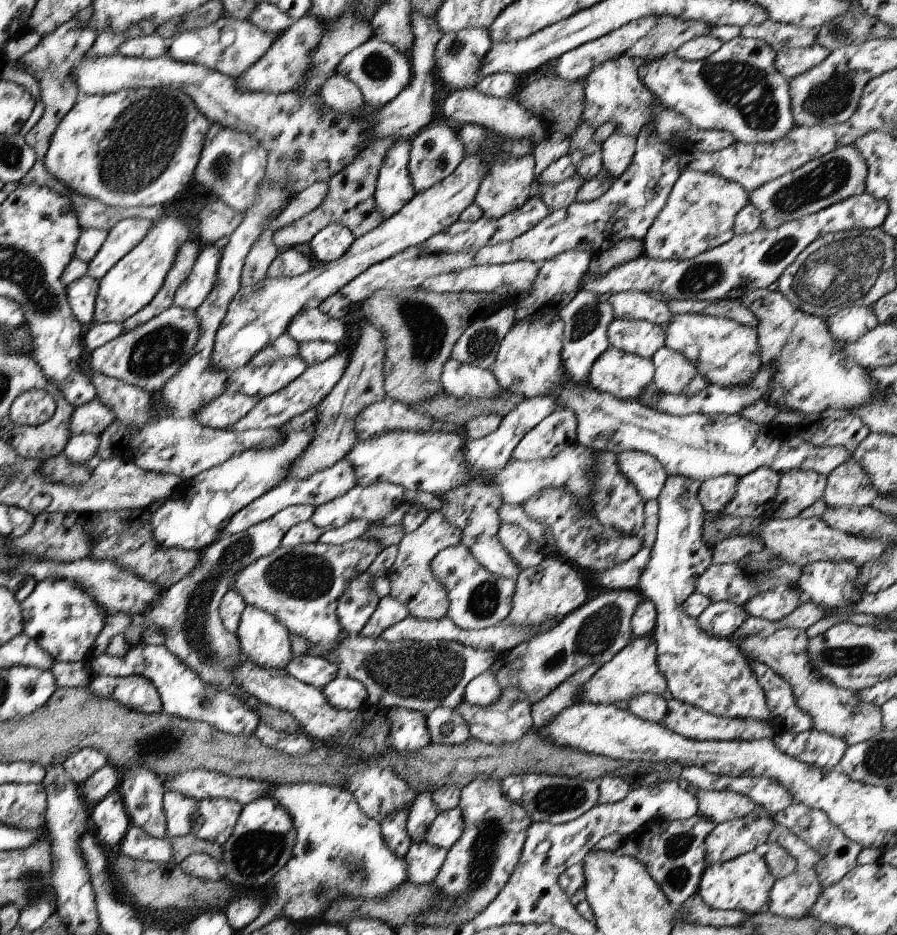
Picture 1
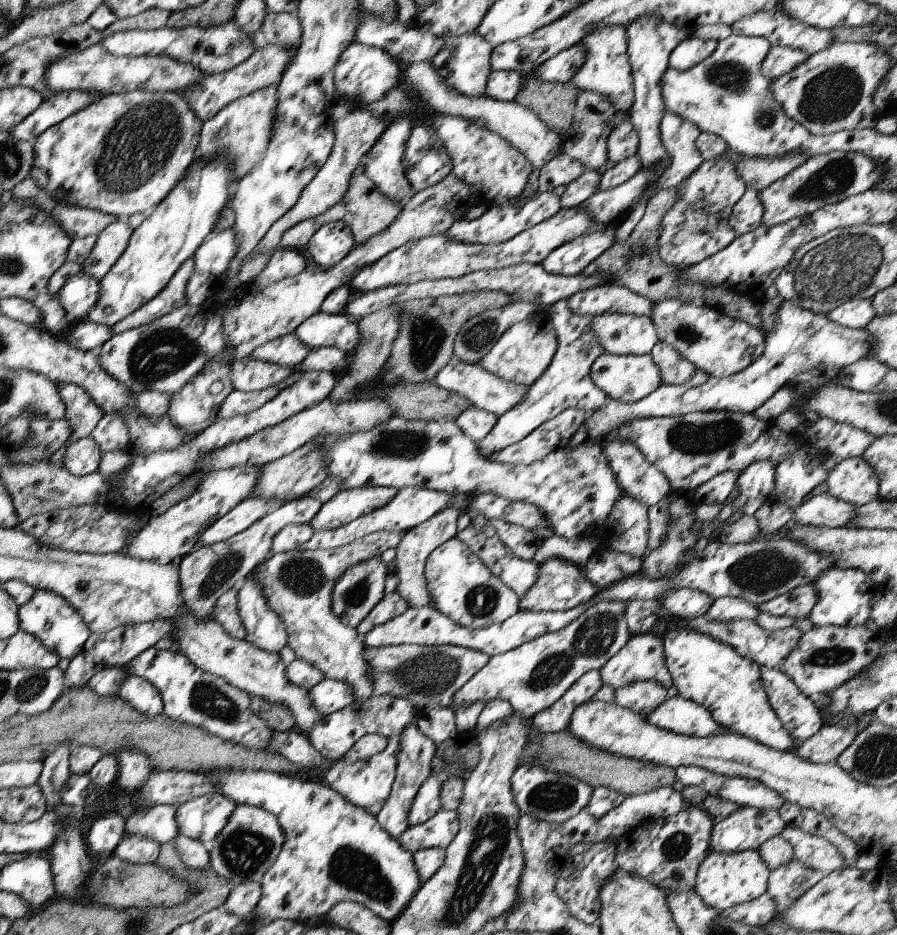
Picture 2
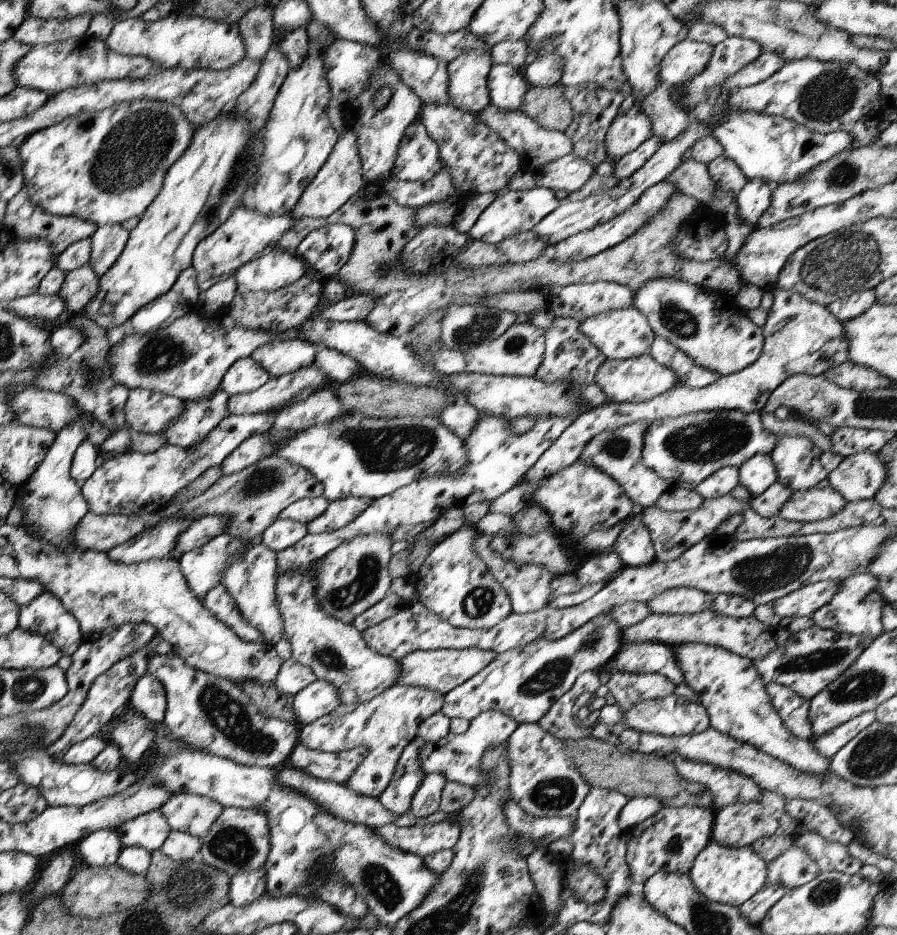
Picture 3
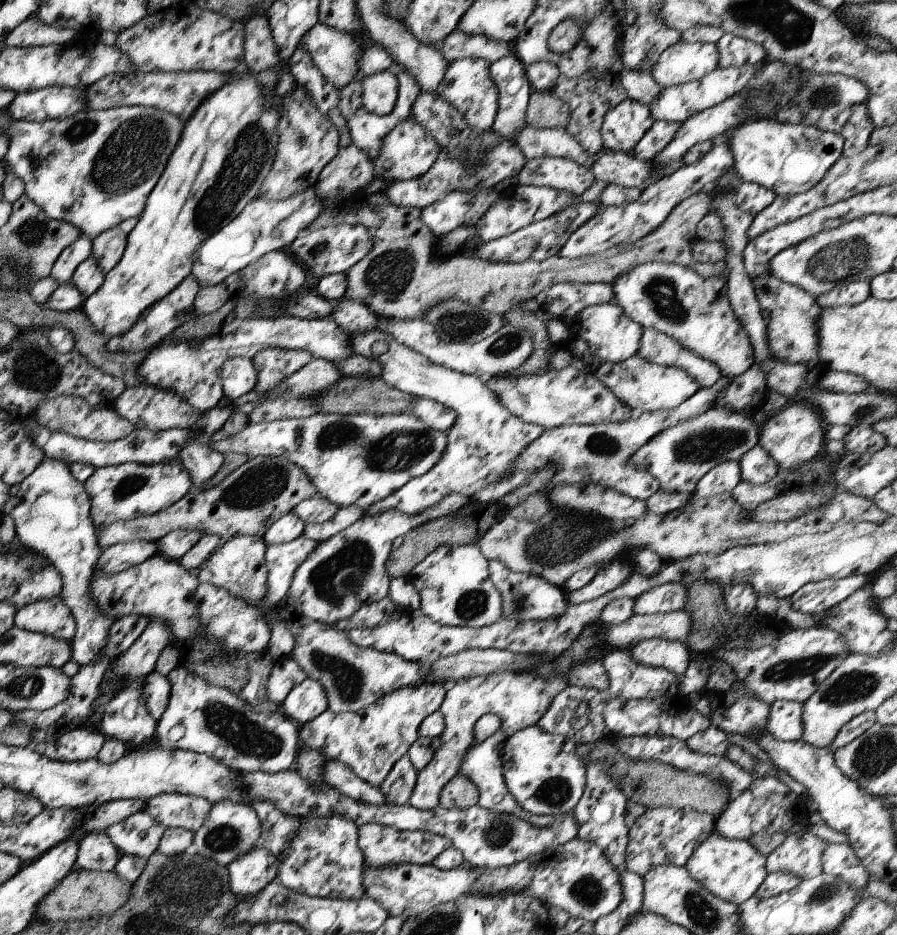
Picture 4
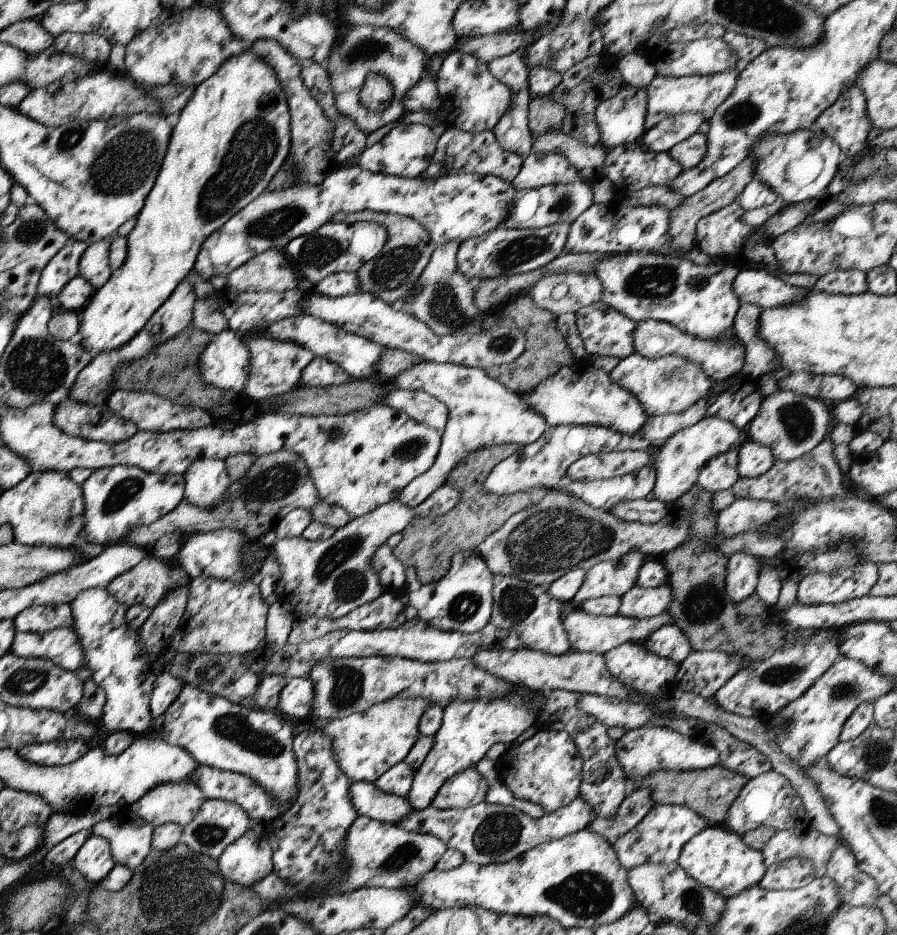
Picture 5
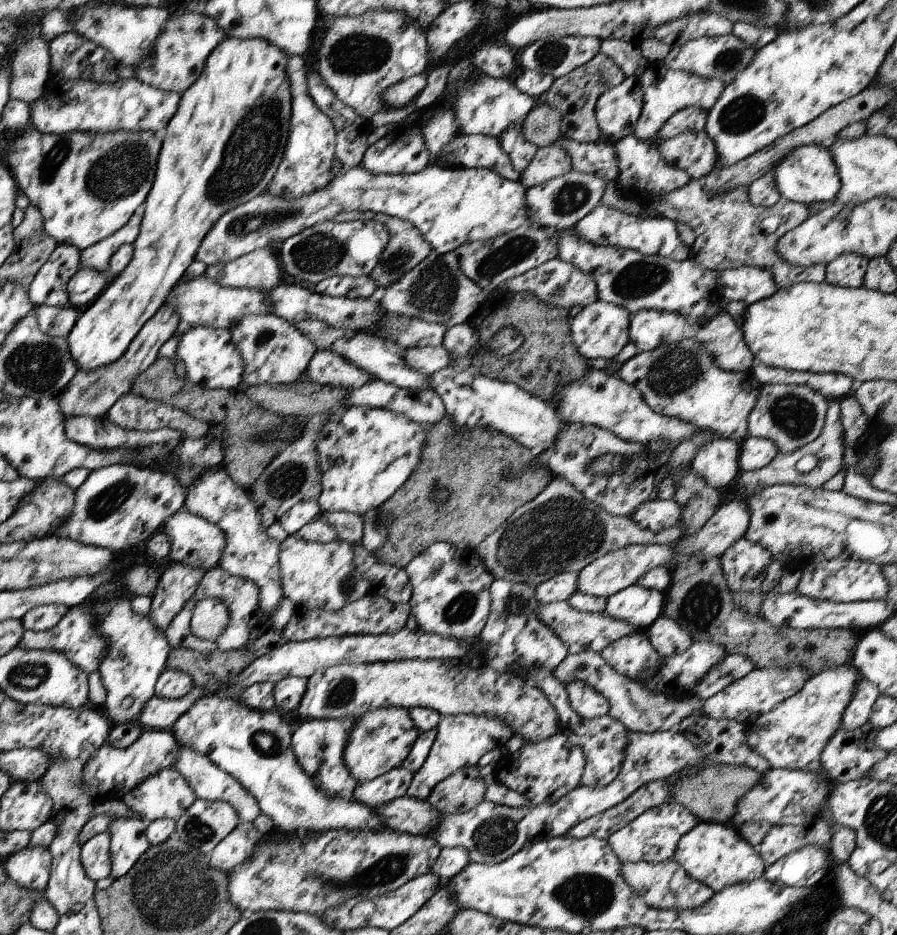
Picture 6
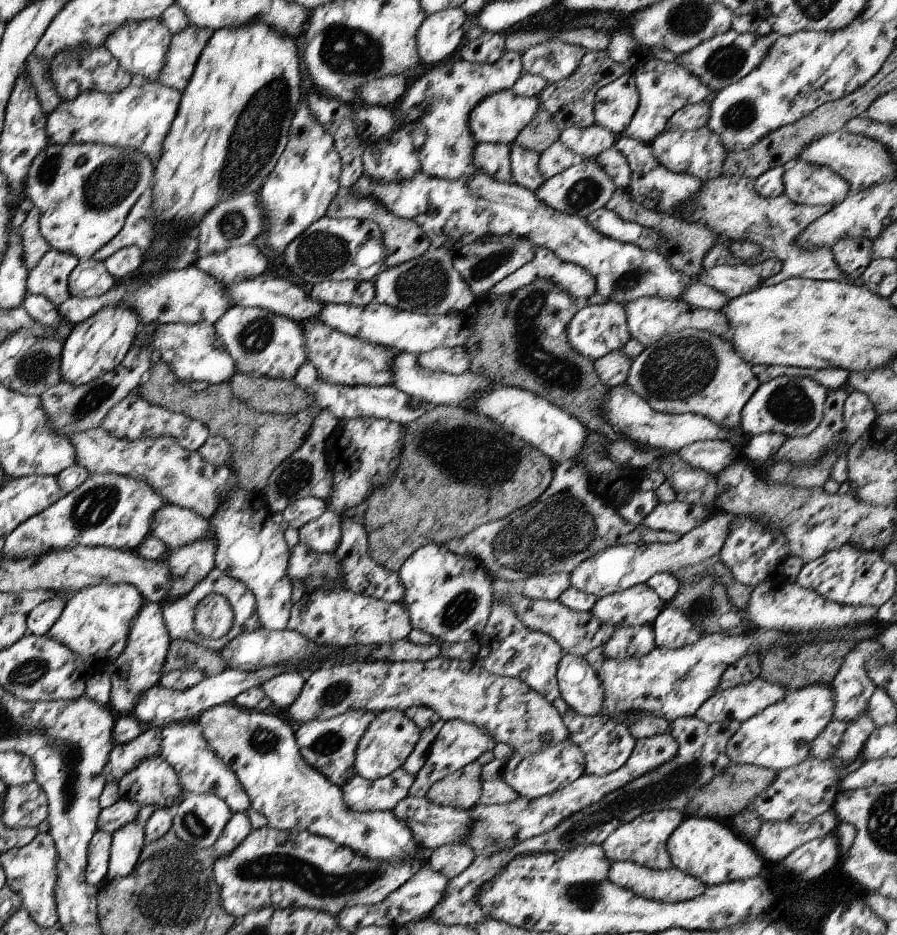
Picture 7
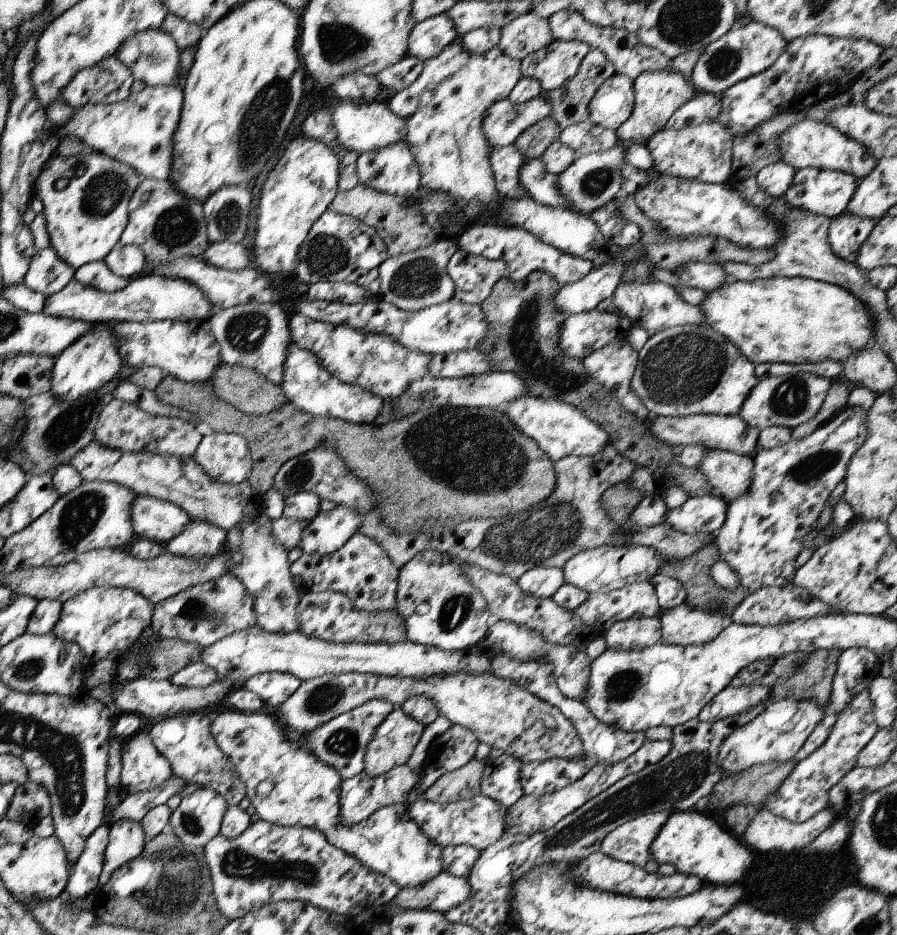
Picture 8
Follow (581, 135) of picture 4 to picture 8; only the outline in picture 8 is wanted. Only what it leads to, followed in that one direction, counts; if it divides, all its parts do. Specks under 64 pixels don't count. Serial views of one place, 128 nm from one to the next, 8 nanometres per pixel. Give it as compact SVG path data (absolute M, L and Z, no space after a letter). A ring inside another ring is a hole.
M590 48L589 52L581 59L577 72L573 78L570 78L570 81L567 81L562 87L542 93L543 98L550 104L549 116L561 129L587 119L590 98L595 94L599 85L613 73L613 65L605 58L603 52Z

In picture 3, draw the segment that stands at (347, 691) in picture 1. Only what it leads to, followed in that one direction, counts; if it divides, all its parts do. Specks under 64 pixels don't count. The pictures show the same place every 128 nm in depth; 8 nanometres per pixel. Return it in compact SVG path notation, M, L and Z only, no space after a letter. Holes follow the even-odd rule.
M315 679L293 696L292 709L295 722L299 726L309 724L320 716L329 714L340 704L335 687L326 680Z

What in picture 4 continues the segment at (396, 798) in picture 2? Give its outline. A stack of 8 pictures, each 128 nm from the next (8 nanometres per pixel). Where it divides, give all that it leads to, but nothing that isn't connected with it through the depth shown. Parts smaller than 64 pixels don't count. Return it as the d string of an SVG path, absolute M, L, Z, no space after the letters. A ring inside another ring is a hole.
M407 755L398 758L378 788L384 802L395 806L407 804L415 786L416 773Z

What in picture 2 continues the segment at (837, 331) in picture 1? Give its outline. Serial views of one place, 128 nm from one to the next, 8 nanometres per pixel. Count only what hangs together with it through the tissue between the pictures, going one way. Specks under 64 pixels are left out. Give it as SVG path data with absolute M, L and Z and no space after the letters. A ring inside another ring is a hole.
M857 297L826 314L830 321L848 329L865 329L874 316L871 299Z

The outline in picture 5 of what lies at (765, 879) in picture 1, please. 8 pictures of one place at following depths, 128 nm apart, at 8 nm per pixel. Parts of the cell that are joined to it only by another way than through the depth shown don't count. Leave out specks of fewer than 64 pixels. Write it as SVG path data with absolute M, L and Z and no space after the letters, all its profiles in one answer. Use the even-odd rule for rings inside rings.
M707 825L701 832L692 836L683 845L676 862L687 873L687 876L724 899L759 884L766 871L760 851L749 848L742 837L723 825Z

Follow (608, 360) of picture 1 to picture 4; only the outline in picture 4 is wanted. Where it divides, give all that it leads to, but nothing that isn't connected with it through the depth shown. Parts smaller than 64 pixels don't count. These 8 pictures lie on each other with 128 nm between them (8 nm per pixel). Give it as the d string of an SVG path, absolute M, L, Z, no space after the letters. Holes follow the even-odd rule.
M637 354L621 362L602 361L593 376L634 414L675 408L698 389L696 380L683 369L650 363Z

